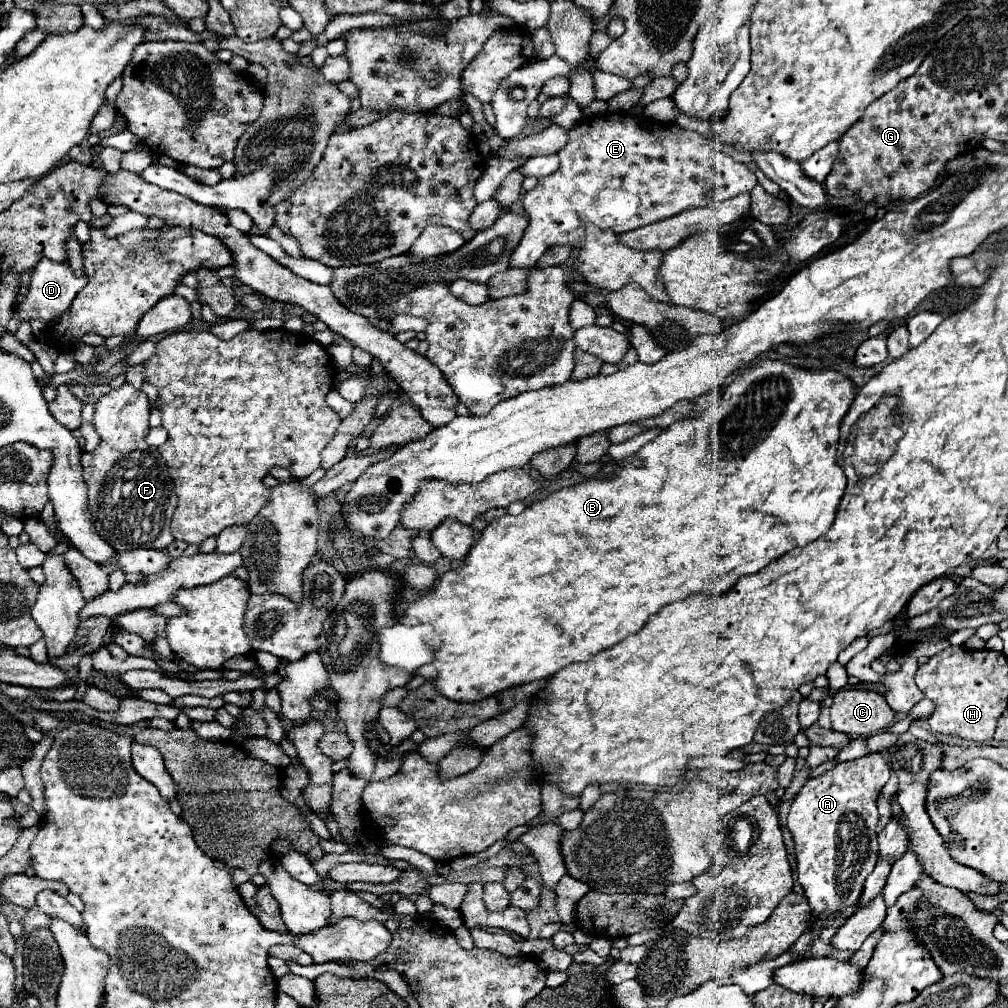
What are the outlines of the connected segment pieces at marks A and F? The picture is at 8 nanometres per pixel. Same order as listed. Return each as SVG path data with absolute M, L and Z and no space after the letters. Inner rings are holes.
M867 754L859 760L841 762L823 776L809 778L795 800L787 816L787 828L795 840L795 856L799 866L799 884L805 890L811 908L811 924L799 936L799 940L789 948L799 960L831 956L839 962L851 960L853 952L839 952L831 946L831 938L847 922L847 916L855 912L859 904L863 884L873 872L879 860L877 842L877 796L891 776L887 760L879 754ZM841 912L829 928L823 926L829 914Z
M125 382L119 390L111 390L109 394L101 396L95 404L93 426L99 432L101 442L93 452L81 454L81 464L83 480L89 488L89 510L93 514L93 520L101 524L101 538L115 550L131 552L139 548L167 548L173 542L169 524L177 504L177 496L173 492L173 484L161 454L157 452L157 448L145 442L145 436L149 432L149 400L145 392Z

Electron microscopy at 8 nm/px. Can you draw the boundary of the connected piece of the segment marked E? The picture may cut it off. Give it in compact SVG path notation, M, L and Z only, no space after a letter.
M625 112L589 116L589 120L583 118L575 128L569 130L569 140L565 148L559 150L559 158L559 170L547 178L539 178L537 186L523 198L529 226L517 248L511 252L511 268L533 268L541 254L553 244L569 244L577 248L585 236L583 222L591 222L603 230L621 234L677 216L691 208L703 208L735 198L737 194L749 194L757 184L755 174L745 164L735 162L729 154L715 148L715 140L691 130L683 130L675 124L653 126Z

